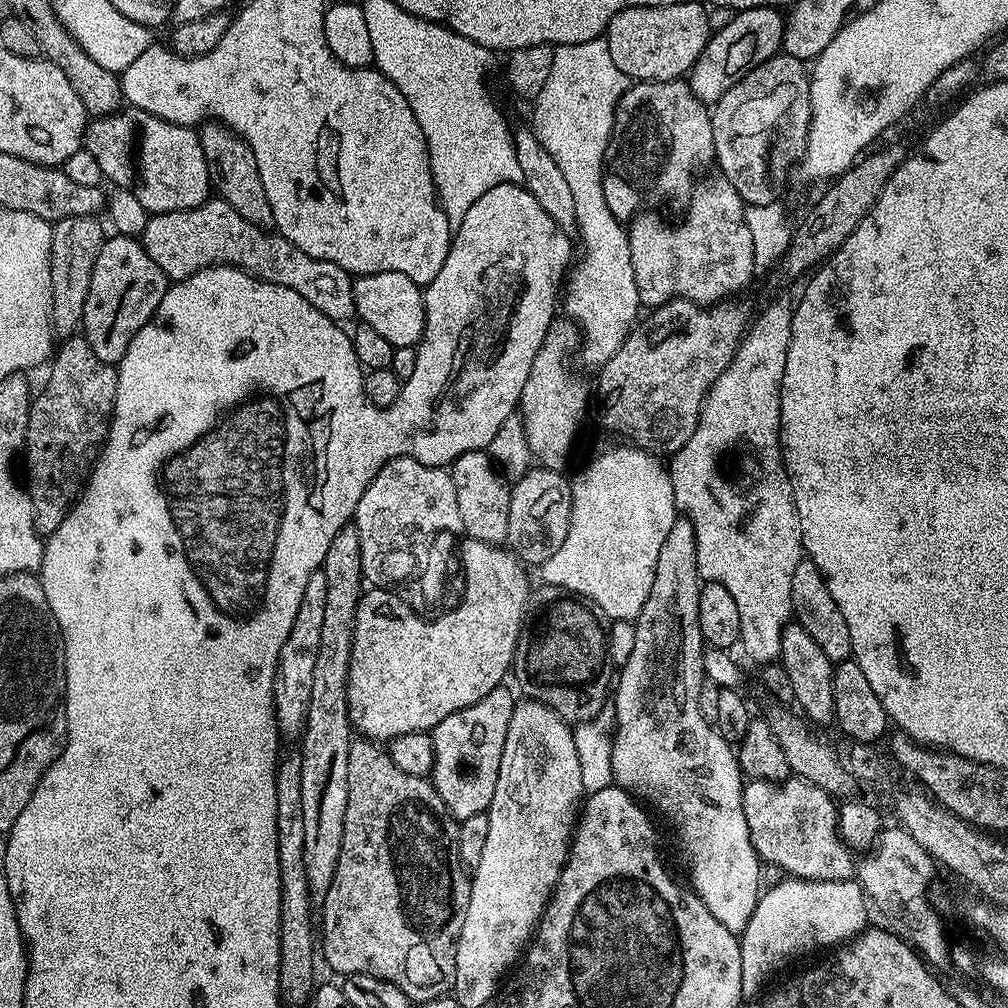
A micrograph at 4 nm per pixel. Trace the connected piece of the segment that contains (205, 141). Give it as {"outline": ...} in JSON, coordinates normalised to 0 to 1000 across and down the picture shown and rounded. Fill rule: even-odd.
{"outline":[[[217,121],[203,122],[197,128],[197,133],[211,191],[228,204],[232,204],[232,208],[236,208],[236,212],[240,212],[244,220],[255,224],[269,223],[268,200],[264,200],[264,188],[260,188],[260,173],[256,173],[256,161],[252,161],[248,145]]]}

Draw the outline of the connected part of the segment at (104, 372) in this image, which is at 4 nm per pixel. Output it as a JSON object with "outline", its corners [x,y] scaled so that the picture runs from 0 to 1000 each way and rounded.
{"outline":[[[72,331],[59,338],[51,354],[52,366],[44,386],[35,390],[32,406],[28,408],[28,430],[24,436],[22,456],[28,459],[26,487],[32,499],[32,513],[37,528],[51,530],[58,526],[64,508],[71,503],[81,487],[81,477],[86,473],[107,431],[111,404],[115,398],[115,365],[103,361],[89,347],[82,332]]]}

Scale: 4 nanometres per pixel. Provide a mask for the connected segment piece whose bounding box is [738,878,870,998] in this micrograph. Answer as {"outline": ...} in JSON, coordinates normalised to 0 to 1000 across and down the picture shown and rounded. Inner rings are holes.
{"outline":[[[778,871],[765,878],[766,882],[755,884],[754,892],[740,915],[740,923],[733,926],[734,945],[736,946],[736,982],[739,989],[750,990],[755,987],[758,972],[769,966],[770,960],[798,948],[801,944],[810,944],[813,940],[828,941],[853,928],[862,920],[861,905],[863,897],[859,892],[853,874],[844,873],[796,873]]]}

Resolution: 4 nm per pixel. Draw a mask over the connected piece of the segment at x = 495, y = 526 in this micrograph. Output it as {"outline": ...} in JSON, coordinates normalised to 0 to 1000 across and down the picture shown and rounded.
{"outline":[[[480,446],[463,448],[450,457],[446,467],[450,490],[454,490],[454,510],[458,514],[459,531],[483,540],[499,541],[504,535],[508,485],[505,477],[494,467],[488,453]]]}

